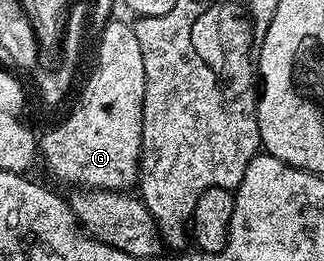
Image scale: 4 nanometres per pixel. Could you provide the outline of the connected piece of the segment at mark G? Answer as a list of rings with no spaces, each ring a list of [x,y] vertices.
[[[109,20],[100,27],[101,39],[97,42],[97,67],[85,86],[85,95],[70,118],[65,118],[54,130],[49,130],[39,138],[39,154],[49,165],[49,170],[61,182],[70,182],[73,188],[91,190],[116,190],[125,192],[129,185],[139,178],[141,164],[141,137],[143,136],[143,100],[145,99],[145,73],[143,72],[143,52],[135,32],[127,21]]]

